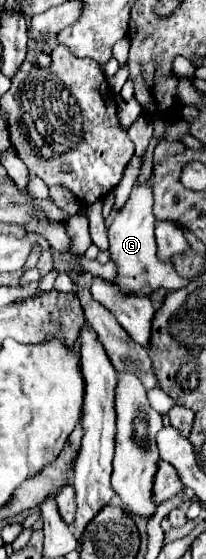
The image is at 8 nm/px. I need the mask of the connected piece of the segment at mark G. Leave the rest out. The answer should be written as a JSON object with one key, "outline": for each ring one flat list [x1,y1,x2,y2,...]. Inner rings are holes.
{"outline":[[146,181,132,189,130,199,120,209,120,213,116,215,116,219,112,221,108,229,110,261,116,263,116,277,112,283,120,289,120,293,150,297,160,287,176,291,190,283,190,279,184,279,176,273,170,261,162,261,158,257,156,239,154,239,154,223,156,219,152,215,152,187,150,187,150,181]]}

